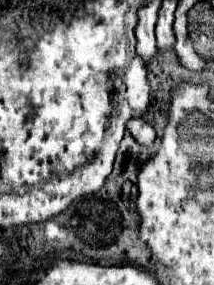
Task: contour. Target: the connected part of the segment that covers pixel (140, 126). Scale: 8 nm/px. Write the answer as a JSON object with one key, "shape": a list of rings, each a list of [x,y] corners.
{"shape":[[[133,117],[129,123],[127,123],[127,129],[129,129],[129,133],[137,139],[137,143],[141,143],[141,145],[151,145],[153,141],[155,141],[155,131],[153,131],[153,127],[145,121],[145,119],[141,119],[141,117]]]}

